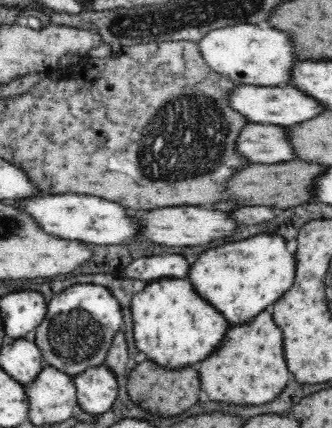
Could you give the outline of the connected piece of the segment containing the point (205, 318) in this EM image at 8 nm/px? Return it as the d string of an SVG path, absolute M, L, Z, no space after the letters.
M188 278L150 280L132 300L132 318L136 348L166 369L182 370L204 360L228 330L224 316L196 294Z

